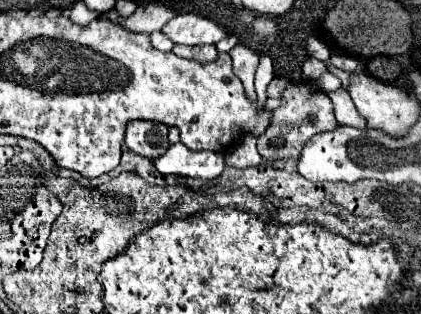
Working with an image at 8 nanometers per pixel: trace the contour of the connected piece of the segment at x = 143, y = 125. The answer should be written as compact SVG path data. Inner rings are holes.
M131 120L125 130L125 146L139 156L155 160L169 148L167 126L151 120Z

